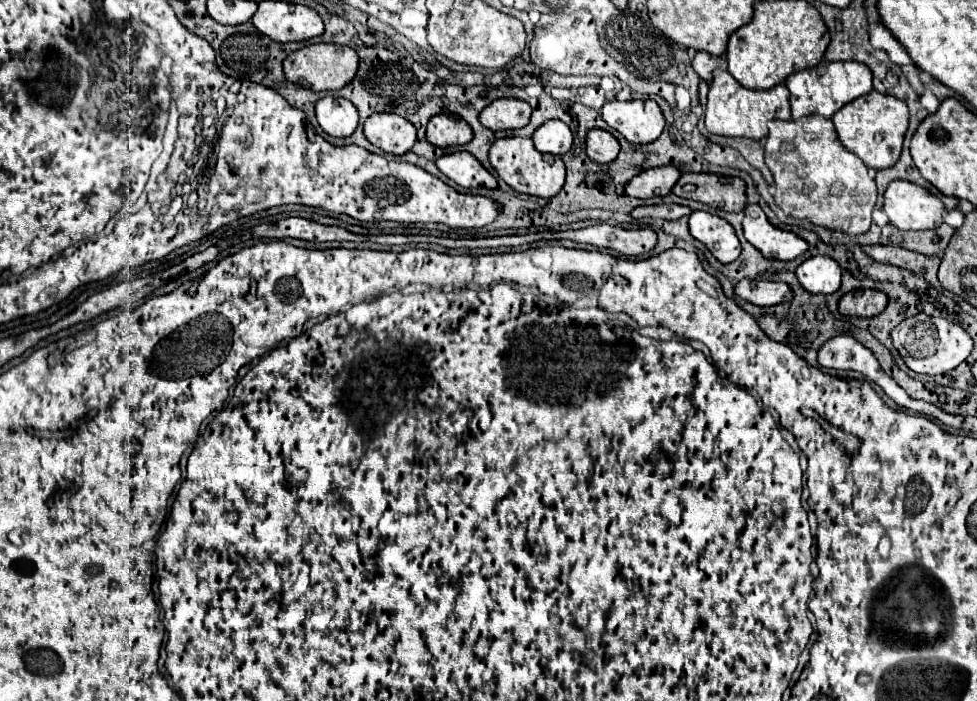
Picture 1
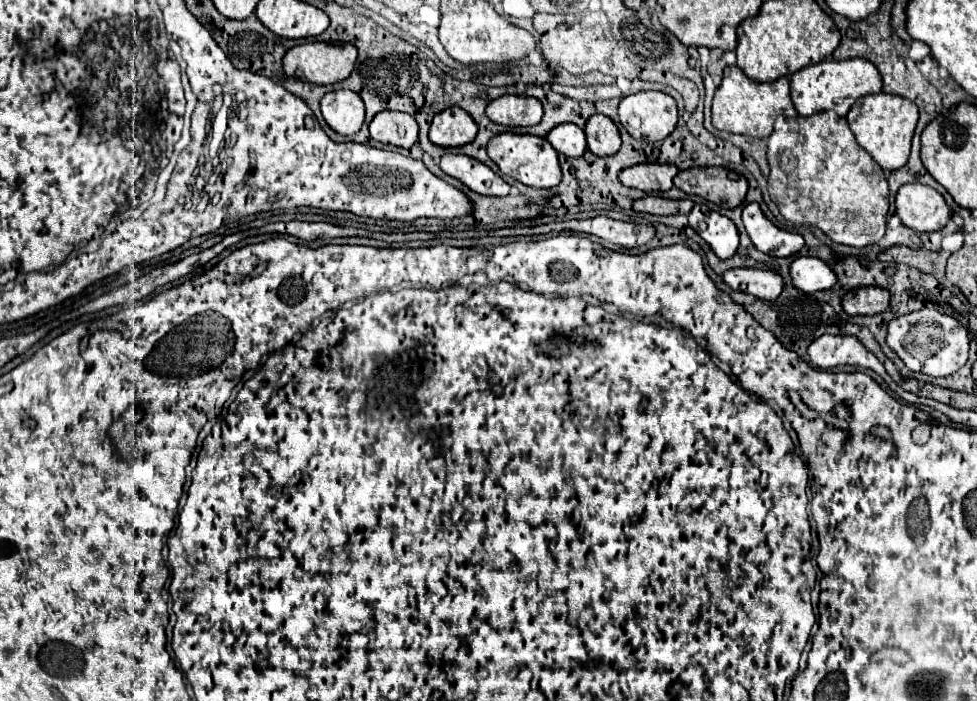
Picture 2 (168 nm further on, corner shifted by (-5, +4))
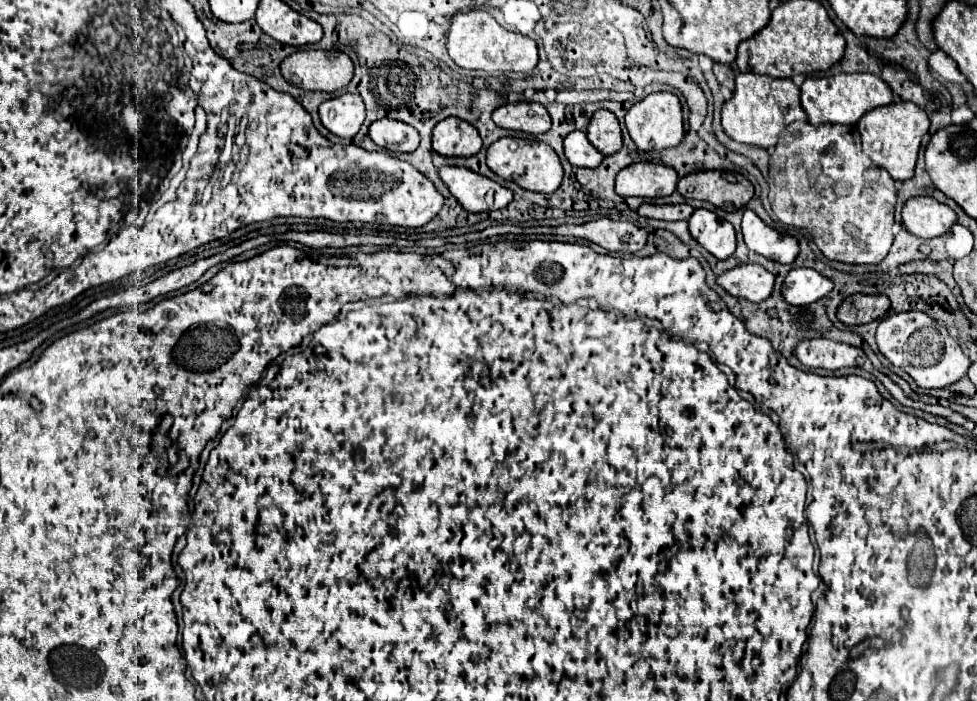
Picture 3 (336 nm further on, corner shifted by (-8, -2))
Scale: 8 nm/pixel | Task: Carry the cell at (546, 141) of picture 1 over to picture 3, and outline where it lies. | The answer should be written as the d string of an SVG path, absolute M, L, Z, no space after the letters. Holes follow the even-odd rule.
M572 131L564 139L566 159L576 167L598 167L604 159L598 149L594 149L586 137L586 131Z

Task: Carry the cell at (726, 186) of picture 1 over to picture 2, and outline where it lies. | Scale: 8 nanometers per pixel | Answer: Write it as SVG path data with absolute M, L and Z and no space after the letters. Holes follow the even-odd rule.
M691 167L679 171L675 187L689 195L699 195L723 209L735 209L747 195L747 179L725 167Z

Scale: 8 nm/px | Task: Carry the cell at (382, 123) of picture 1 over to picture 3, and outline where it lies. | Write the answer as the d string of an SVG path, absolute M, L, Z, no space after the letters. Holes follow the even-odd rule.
M378 119L370 125L368 135L378 147L384 147L388 151L404 151L412 153L418 147L418 131L402 121L392 119Z

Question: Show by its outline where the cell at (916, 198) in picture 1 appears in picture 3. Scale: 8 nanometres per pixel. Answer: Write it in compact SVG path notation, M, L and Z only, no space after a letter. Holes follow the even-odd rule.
M914 197L904 203L902 225L912 235L924 239L940 237L948 233L954 223L956 223L956 213L948 205L938 203L932 197Z

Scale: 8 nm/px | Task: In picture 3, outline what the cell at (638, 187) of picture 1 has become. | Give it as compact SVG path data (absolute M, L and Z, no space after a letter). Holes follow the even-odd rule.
M634 163L616 177L616 191L622 197L666 197L676 191L678 173L662 163Z

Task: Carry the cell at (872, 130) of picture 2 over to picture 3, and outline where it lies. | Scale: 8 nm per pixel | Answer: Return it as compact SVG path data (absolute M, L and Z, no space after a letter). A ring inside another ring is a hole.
M904 101L904 103L890 103L886 107L876 107L874 111L868 111L866 115L862 115L862 119L856 125L862 137L864 153L878 167L886 169L896 181L906 181L914 175L920 139L930 127L926 113L918 105Z

